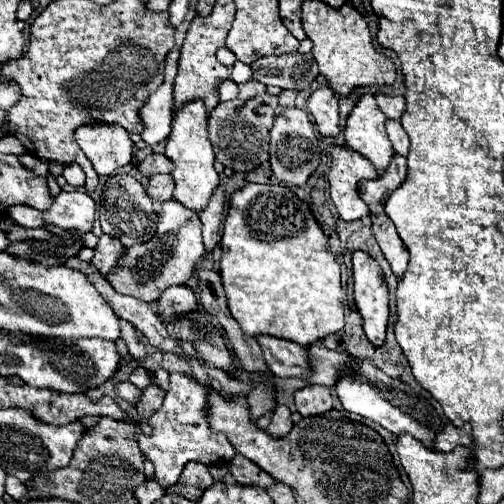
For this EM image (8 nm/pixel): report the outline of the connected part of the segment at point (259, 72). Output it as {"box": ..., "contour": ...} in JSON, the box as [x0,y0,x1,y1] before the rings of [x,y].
{"box":[251,52,319,90],"contour":[[[289,52],[281,56],[265,56],[251,64],[253,78],[267,86],[305,90],[319,74],[319,66],[313,54]]]}

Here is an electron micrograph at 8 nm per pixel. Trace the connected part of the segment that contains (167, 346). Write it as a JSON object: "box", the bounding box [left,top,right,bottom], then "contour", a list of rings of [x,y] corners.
{"box":[65,258,181,354],"contour":[[[71,258],[65,264],[69,264],[73,270],[83,272],[85,278],[97,288],[97,292],[117,312],[117,316],[121,316],[123,320],[131,322],[137,330],[141,330],[155,348],[165,350],[165,352],[173,352],[173,354],[181,354],[181,348],[179,348],[177,340],[169,340],[169,336],[165,336],[165,332],[161,332],[161,320],[155,316],[155,312],[151,310],[149,304],[145,304],[145,302],[141,302],[141,300],[137,300],[133,296],[119,294],[105,278],[101,278],[97,268],[93,268],[87,262]]]}

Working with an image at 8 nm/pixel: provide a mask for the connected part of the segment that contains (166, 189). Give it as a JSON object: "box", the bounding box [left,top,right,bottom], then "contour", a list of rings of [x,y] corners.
{"box":[147,174,175,202],"contour":[[[155,174],[149,178],[147,194],[155,202],[165,202],[165,200],[173,198],[173,190],[175,190],[175,182],[173,182],[171,174]]]}

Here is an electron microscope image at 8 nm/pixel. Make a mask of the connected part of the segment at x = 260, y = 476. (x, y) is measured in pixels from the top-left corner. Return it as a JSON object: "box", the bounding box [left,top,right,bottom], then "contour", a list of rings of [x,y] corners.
{"box":[229,454,273,488],"contour":[[[237,454],[231,462],[229,462],[229,472],[235,476],[235,480],[239,484],[251,484],[251,486],[261,486],[267,488],[269,484],[273,484],[273,476],[269,476],[267,472],[263,472],[257,464],[253,464],[251,460],[247,460],[245,456]]]}

